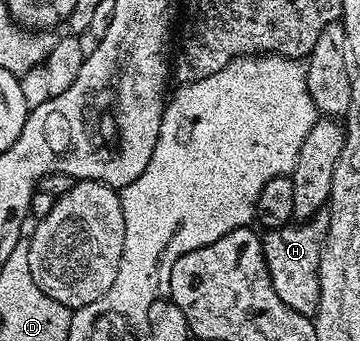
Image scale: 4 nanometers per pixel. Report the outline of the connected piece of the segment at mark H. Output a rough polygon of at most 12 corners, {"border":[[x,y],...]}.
{"border":[[330,211],[261,235],[276,296],[307,316],[320,304]]}

